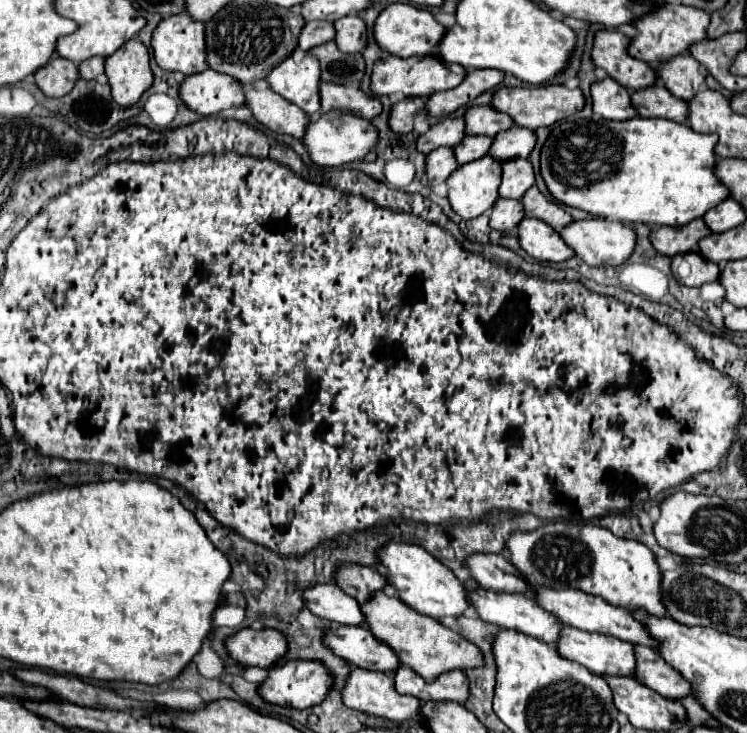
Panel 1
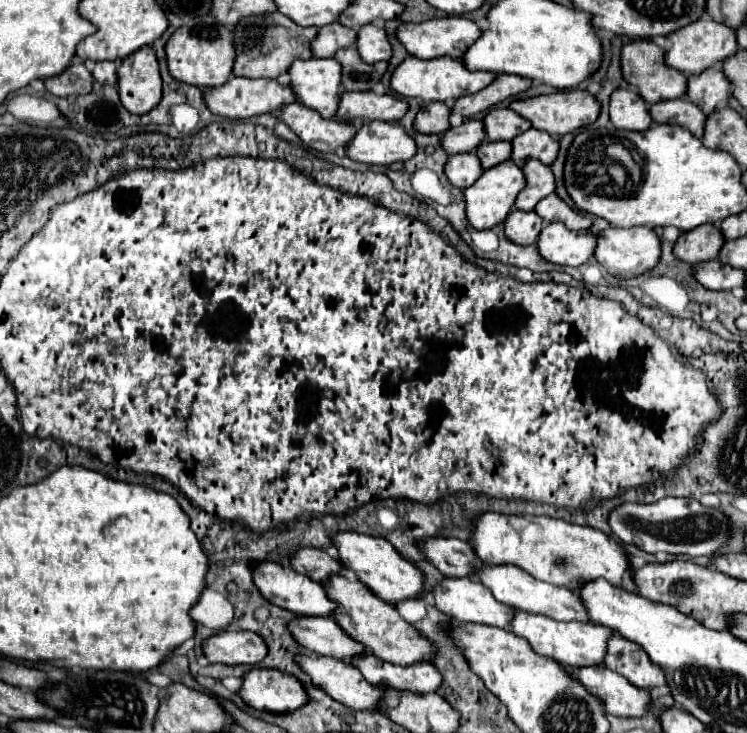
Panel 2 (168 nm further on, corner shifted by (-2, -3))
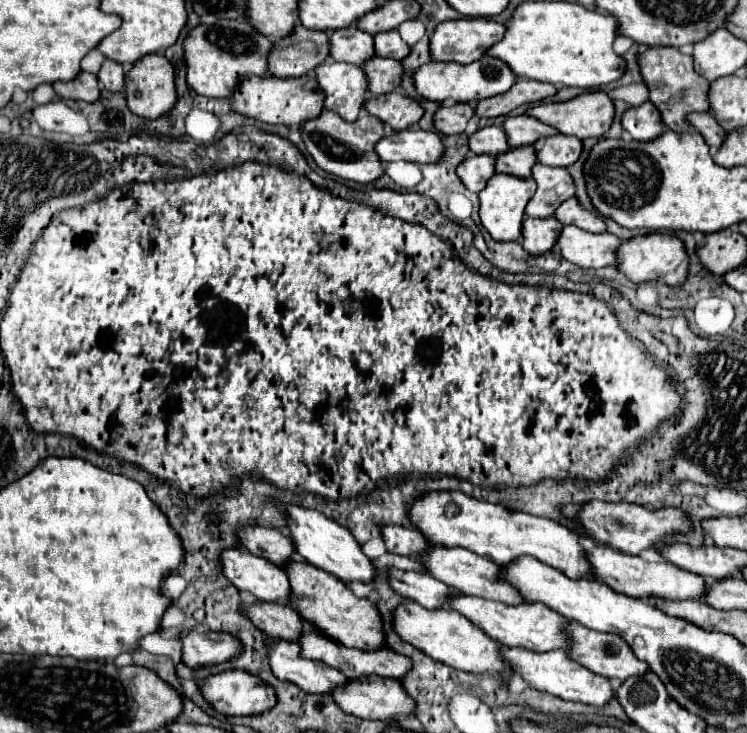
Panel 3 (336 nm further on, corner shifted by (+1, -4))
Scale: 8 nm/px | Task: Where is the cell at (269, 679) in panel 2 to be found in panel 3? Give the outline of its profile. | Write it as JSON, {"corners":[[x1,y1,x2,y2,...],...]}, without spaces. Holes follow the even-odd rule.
{"corners":[[223,671,205,677,199,691,217,713,223,715,257,715,269,711,275,703,273,687,247,671]]}

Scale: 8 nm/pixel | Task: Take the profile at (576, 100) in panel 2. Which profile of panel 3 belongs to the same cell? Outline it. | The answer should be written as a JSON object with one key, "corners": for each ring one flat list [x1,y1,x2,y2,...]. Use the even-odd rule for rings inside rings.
{"corners":[[595,91,595,93,583,93,571,101,565,103,541,103,529,109,529,115,537,117,539,121,559,129,563,135,573,135,579,139,589,139,589,137,603,137,613,123,615,117,615,105,609,99,605,91]]}

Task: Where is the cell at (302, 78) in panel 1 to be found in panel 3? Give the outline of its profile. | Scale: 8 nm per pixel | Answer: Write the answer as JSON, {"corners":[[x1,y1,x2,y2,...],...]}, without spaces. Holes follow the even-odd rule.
{"corners":[[323,63,315,69,317,83,325,93,325,107,355,121,367,101,367,75,363,67,351,63]]}

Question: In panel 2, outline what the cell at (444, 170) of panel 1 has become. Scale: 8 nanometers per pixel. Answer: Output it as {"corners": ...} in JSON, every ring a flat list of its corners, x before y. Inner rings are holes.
{"corners":[[474,152,454,154,448,158,448,162,444,166,444,174,454,188,462,190,478,180,478,176,482,174,482,166]]}

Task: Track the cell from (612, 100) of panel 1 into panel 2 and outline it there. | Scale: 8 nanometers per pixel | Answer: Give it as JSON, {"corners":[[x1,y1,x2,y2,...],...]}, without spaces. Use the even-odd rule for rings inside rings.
{"corners":[[618,88,610,94,608,116,610,122,622,130,644,132,652,124,652,118,648,114,648,104,630,88]]}

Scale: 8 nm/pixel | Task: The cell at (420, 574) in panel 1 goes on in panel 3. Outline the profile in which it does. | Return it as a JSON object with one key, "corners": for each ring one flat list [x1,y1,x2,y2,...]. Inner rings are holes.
{"corners":[[287,505,287,527,291,531,291,541,295,547,295,553,299,553,307,563,349,581,361,581,369,583,375,577,375,567,371,559,361,551,361,545,353,539,345,527,337,525,335,521,327,519,323,513,315,509,305,509,299,505]]}

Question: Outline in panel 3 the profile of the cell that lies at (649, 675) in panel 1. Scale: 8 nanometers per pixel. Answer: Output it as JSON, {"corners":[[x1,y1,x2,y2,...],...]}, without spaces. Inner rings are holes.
{"corners":[[569,623,569,639,573,639,573,647,569,647,569,657,577,663,581,663,583,667,589,667,589,671,607,677,607,679,617,679,617,681,625,681,627,677,633,675,643,675,647,669,647,663,637,659,631,651,631,647,625,643,625,639,621,639,619,635,613,633,601,633,601,631,593,631,583,627,581,623]]}

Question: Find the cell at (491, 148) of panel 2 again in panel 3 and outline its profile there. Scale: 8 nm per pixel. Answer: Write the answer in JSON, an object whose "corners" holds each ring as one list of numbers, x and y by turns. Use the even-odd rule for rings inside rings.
{"corners":[[533,145,517,147,505,155,497,155,497,173,507,173,507,175,529,179,535,163,537,163,537,155,533,151]]}

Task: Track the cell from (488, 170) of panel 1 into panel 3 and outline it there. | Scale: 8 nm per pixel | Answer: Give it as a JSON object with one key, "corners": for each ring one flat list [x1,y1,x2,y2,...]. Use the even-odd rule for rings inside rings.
{"corners":[[493,175,487,183,487,187,479,193,481,209,479,217,483,227,491,233,497,241,519,241,521,239,521,227,525,221,525,205,535,195,537,183,533,179,517,179,513,175]]}

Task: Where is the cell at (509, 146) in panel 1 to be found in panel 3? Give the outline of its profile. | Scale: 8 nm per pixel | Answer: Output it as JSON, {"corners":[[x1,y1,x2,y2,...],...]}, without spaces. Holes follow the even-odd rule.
{"corners":[[555,135,555,137,547,137,547,139,539,139,535,143,535,151,537,151,537,159,543,165,569,167,581,157,583,143,577,137]]}

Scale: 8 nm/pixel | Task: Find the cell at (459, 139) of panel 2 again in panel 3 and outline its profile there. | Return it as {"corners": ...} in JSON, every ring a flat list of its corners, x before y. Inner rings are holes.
{"corners":[[497,125,479,129,473,135,469,135,469,147,475,155,481,155,481,153,501,155,501,153,511,149,507,143,507,135,505,135,503,127,497,127]]}

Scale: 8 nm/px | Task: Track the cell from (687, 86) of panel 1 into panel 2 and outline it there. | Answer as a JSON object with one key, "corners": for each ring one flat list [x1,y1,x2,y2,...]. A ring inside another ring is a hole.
{"corners":[[720,68,704,70,704,74,696,74,688,78,686,98,696,104,704,114,710,114,716,106,726,104,730,92,730,82,720,72]]}

